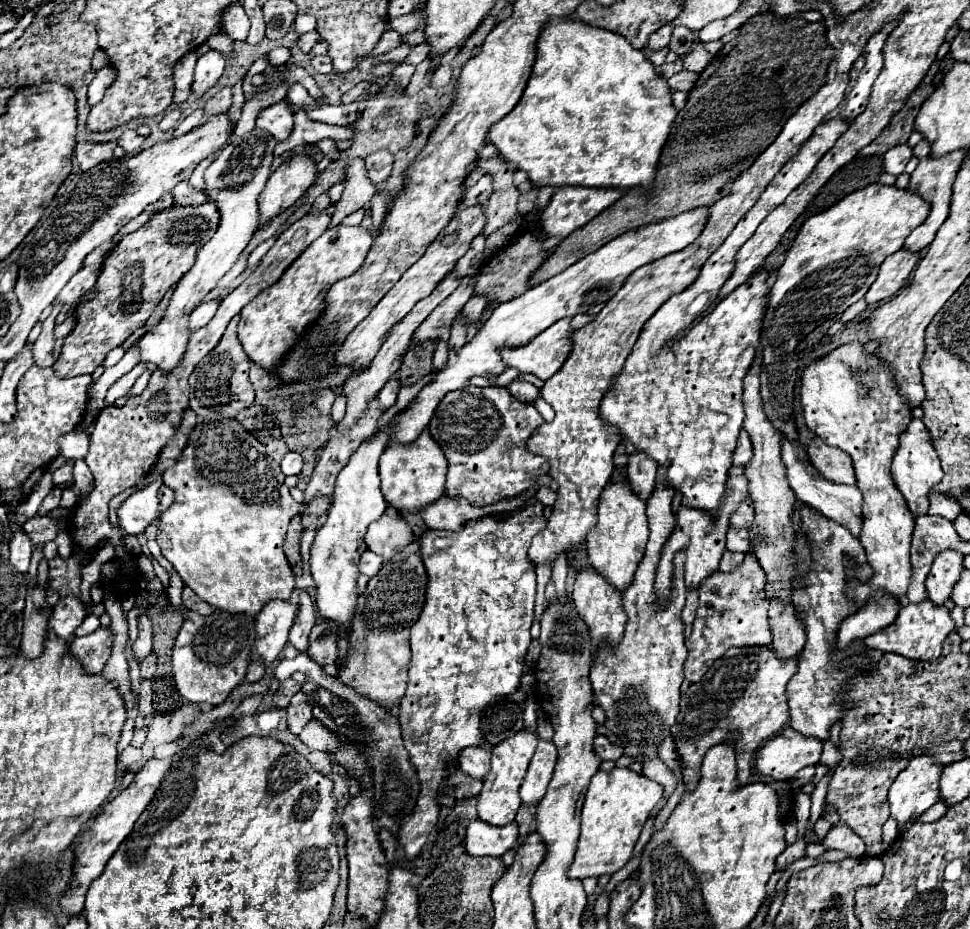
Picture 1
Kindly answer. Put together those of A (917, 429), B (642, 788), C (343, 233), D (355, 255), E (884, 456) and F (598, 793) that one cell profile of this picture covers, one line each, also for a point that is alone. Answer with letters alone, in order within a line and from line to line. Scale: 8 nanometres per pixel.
A
B F
C D
E

